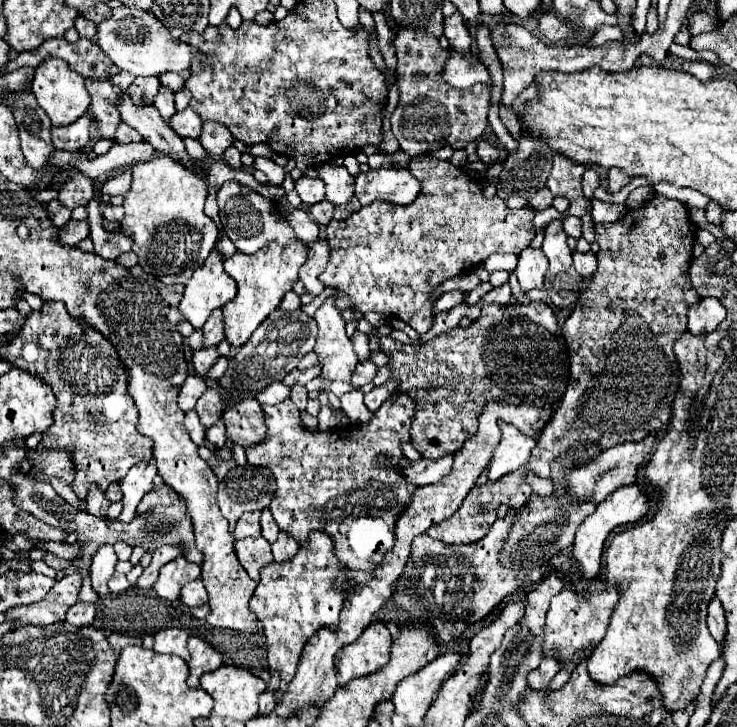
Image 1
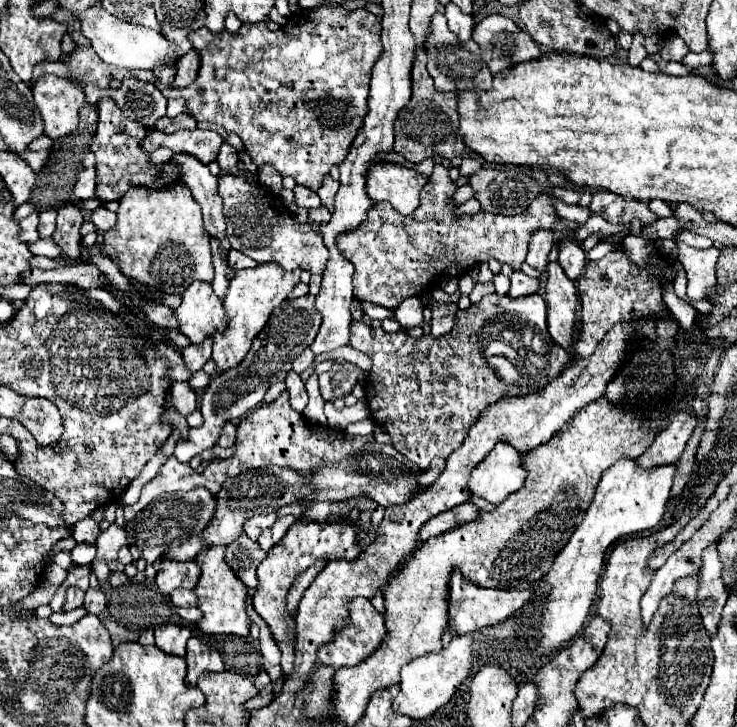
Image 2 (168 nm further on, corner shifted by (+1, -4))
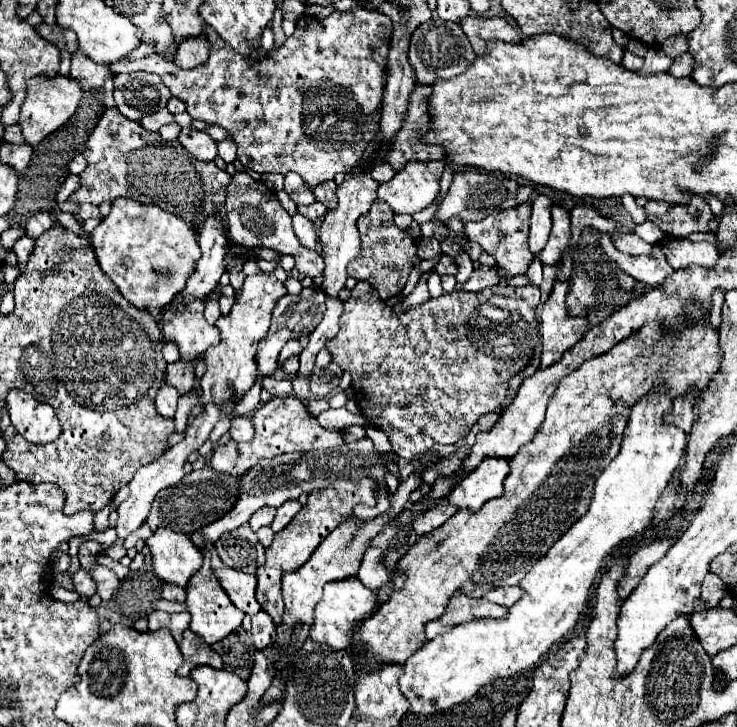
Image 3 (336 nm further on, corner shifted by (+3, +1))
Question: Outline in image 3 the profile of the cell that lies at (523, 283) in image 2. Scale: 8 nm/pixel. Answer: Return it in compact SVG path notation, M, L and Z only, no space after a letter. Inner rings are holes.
M539 255L538 257L535 257L534 263L530 265L530 269L528 269L528 279L534 283L534 285L538 285L540 281L543 279L543 265L540 261Z

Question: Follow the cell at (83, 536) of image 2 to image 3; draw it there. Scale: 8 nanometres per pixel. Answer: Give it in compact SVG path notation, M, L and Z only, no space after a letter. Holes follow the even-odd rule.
M92 541L90 545L80 545L78 549L78 559L80 559L80 569L92 569L96 565L96 555L104 551L102 545Z

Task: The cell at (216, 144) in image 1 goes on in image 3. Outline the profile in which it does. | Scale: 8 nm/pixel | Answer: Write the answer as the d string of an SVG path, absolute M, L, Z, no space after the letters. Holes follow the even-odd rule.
M184 127L178 139L180 139L180 143L182 143L198 161L214 161L214 157L216 157L216 141L212 141L208 133L196 131L196 129L192 129L192 127Z

